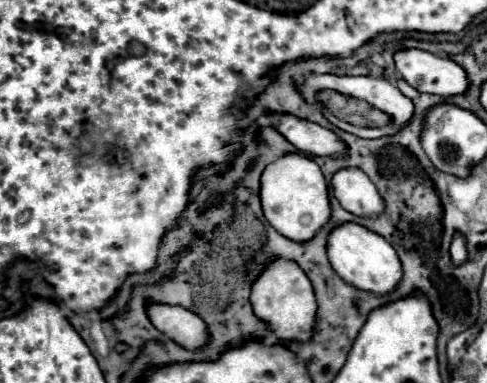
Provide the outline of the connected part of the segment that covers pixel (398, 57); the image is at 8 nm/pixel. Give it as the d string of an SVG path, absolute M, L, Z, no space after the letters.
M405 48L397 50L393 60L399 74L419 92L447 98L461 94L467 88L465 70L449 58L441 58L417 48Z

